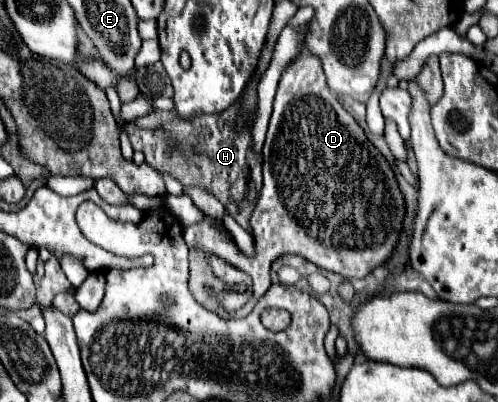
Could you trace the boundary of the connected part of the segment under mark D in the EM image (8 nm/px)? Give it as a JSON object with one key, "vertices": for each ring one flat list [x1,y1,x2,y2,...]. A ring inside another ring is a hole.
{"vertices":[[314,55,296,57,282,73,282,81,278,85,276,99,274,99,274,111,270,117,268,135,264,141,262,171,264,171,264,187,262,187,262,193,260,193,260,199,252,213,252,223,250,223,254,229,254,243,256,243,256,255,252,259,246,257,234,243,226,241,224,233,214,233,210,217,196,225,190,225,188,231,184,231,184,239,188,241,190,249,188,257,189,289,195,299,207,310,217,313,222,319,246,317,254,309,256,301,270,287,272,261,284,253,302,255,308,261,316,263,320,269,340,273,348,279,364,277,366,273,382,265,392,255,392,249,398,241,402,219,404,219,404,199,392,175,392,167,386,163,380,151,368,141,362,127,340,105,336,95,328,89,324,71,322,71,322,63],[211,255,224,259,232,267,250,275,252,279,252,299,234,313,224,311,208,292,210,289,224,289,223,282,212,275,212,267,208,261]]}

